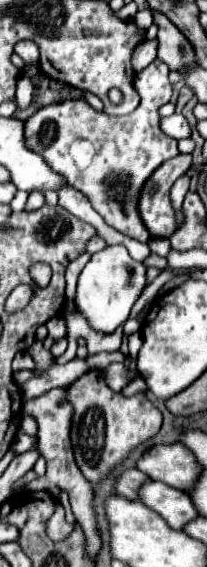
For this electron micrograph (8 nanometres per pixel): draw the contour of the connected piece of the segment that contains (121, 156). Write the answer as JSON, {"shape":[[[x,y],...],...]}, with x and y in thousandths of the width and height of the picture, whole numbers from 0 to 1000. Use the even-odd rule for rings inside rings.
{"shape":[[[749,102],[691,127],[662,131],[662,162],[681,169],[681,183],[614,205],[517,205],[507,198],[459,198],[411,176],[333,176],[304,183],[208,187],[121,212],[121,247],[179,247],[169,250],[179,261],[159,257],[159,265],[198,272],[217,286],[237,286],[237,293],[256,293],[256,300],[275,300],[353,332],[391,335],[527,399],[546,399],[556,406],[575,406],[623,420],[720,427],[729,416],[662,374],[671,339],[720,307],[739,307],[739,300],[758,300],[778,286],[865,272],[855,247],[816,243],[768,226],[768,187],[807,183],[826,173],[816,120],[797,116],[797,109]]]}

